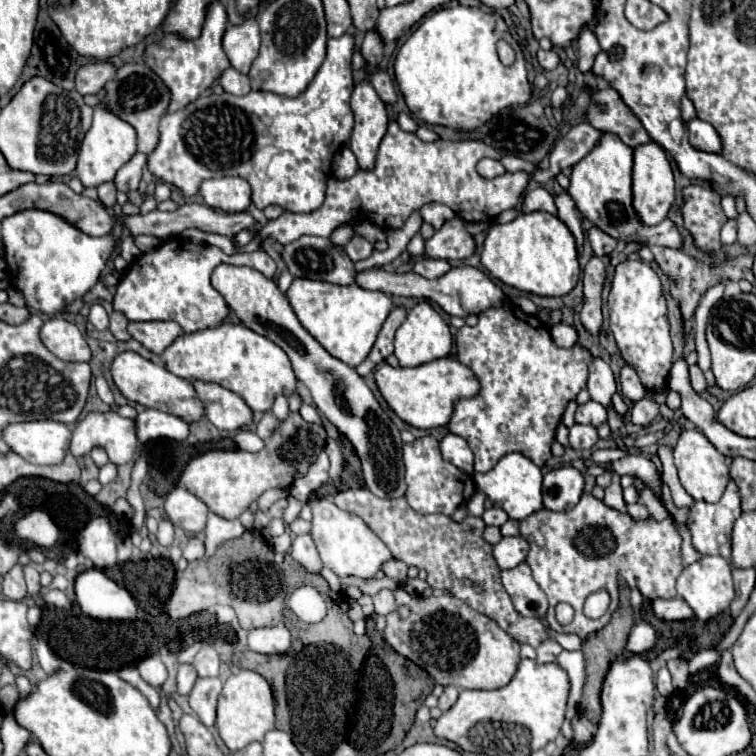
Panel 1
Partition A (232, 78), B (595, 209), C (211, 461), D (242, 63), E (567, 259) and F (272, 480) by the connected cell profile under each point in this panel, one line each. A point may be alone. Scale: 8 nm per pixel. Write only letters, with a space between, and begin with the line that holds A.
A
B
C F
D
E

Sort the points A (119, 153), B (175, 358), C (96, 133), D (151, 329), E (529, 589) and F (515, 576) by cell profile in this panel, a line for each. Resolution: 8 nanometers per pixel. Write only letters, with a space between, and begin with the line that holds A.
A C
B
D
E F

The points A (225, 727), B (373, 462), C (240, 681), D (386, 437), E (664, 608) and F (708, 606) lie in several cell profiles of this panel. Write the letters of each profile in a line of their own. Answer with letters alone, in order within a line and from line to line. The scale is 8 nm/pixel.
A C
B D
E
F

